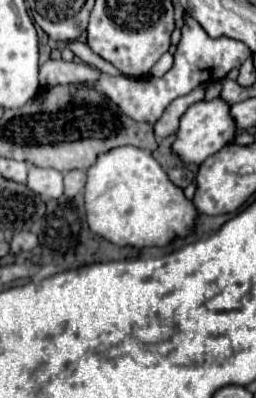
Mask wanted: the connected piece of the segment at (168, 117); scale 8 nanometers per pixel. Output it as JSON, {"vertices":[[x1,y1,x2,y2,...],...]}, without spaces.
{"vertices":[[200,85,200,87,196,87,194,91,190,91,190,95,184,95,184,97,174,99,174,101,166,107,162,119,158,119,158,123,154,125,156,137,158,137,158,139,164,139,164,137,170,137,170,135,176,135,178,125,180,125,180,117,186,113,186,109,188,109,190,105,202,101,202,99,204,99,204,93,206,93,206,89]]}

